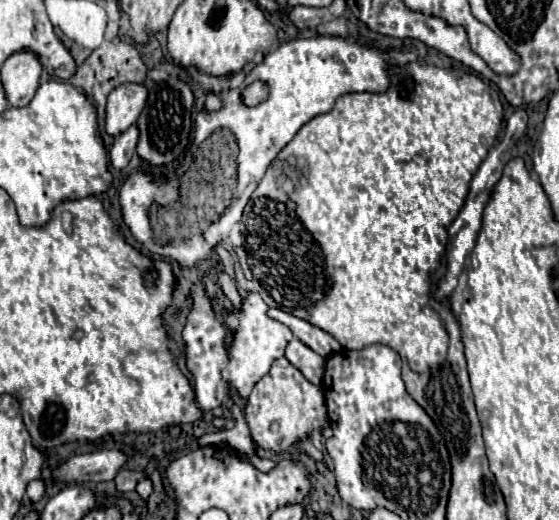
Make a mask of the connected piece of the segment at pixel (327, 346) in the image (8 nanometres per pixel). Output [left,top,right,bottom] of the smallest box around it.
[269,308,341,358]

